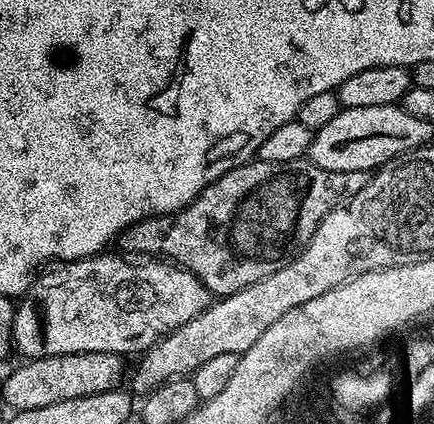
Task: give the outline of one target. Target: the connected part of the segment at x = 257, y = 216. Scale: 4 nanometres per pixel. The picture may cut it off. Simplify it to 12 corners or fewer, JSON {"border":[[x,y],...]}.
{"border":[[252,159],[117,238],[216,298],[294,261],[371,182]]}

